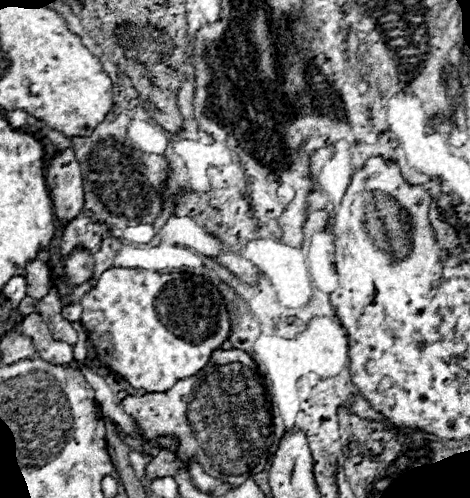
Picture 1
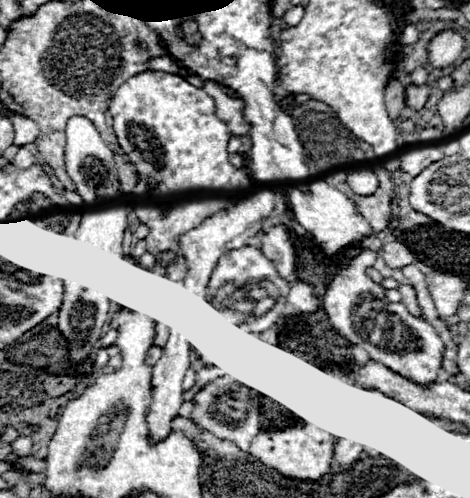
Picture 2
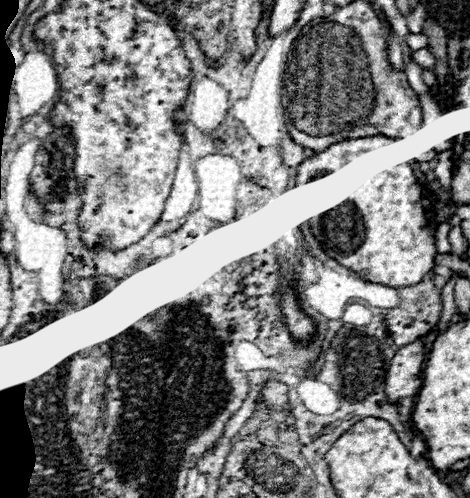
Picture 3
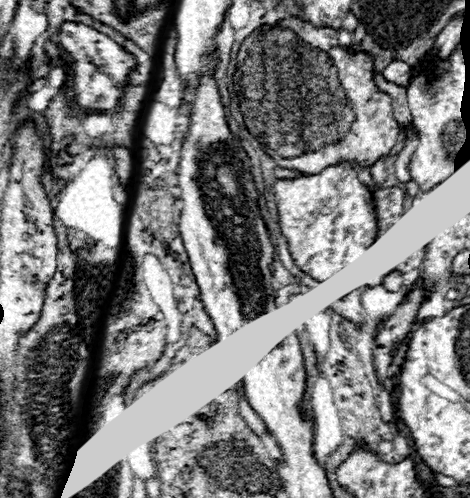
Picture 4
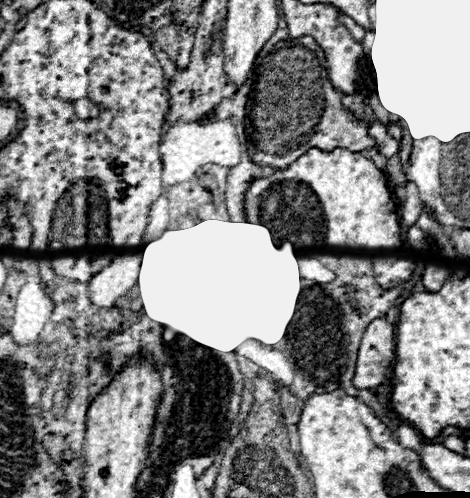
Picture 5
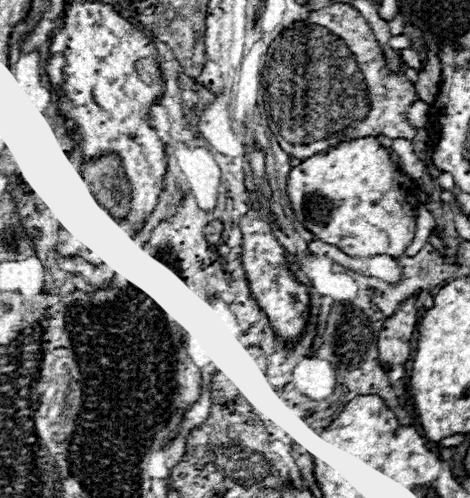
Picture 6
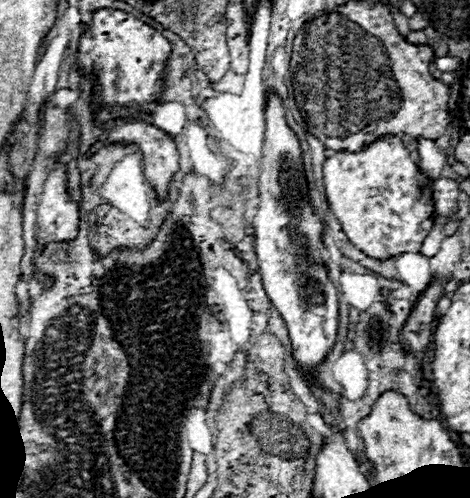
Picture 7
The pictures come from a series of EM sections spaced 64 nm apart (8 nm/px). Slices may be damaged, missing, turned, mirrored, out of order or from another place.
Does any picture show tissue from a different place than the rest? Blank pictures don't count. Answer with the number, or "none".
2

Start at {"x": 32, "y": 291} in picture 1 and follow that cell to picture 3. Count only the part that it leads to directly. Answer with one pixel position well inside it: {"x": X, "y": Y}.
{"x": 465, "y": 293}

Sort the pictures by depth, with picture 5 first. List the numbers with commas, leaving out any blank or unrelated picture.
5, 1, 3, 6, 7, 4

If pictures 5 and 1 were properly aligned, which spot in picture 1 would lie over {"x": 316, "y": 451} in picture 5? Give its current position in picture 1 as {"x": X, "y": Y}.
{"x": 92, "y": 72}

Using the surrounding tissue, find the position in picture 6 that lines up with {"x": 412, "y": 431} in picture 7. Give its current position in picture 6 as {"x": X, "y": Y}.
{"x": 387, "y": 437}

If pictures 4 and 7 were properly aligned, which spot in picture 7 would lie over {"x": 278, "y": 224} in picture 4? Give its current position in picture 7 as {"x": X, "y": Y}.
{"x": 334, "y": 208}

